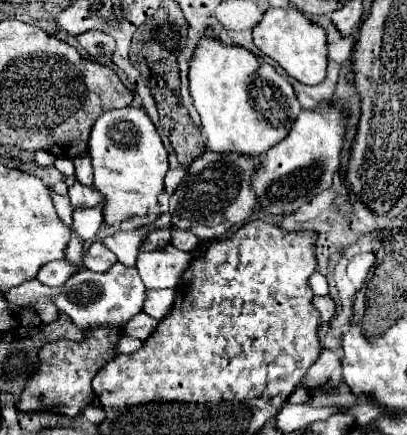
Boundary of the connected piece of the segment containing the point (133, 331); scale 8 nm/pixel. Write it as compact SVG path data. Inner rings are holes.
M144 312L132 316L132 320L128 320L124 326L122 326L122 336L132 336L132 338L138 338L138 340L144 340L152 334L152 330L156 328L156 320Z

